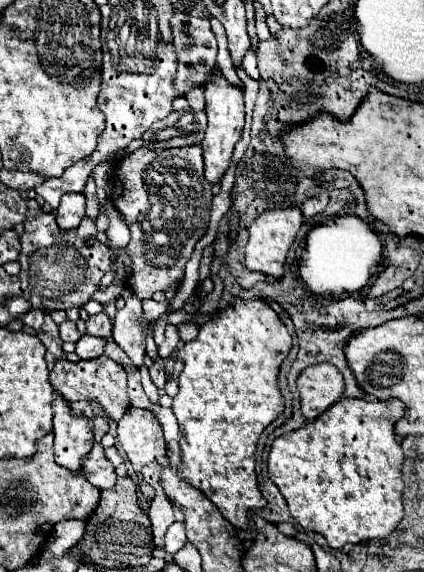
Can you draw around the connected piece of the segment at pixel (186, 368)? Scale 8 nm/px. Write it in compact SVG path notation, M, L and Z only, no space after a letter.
M235 298L199 328L195 340L177 350L177 360L183 362L179 392L173 398L183 450L179 470L235 528L249 530L247 510L265 506L255 474L255 444L263 428L283 412L277 374L289 350L287 326L261 298Z

